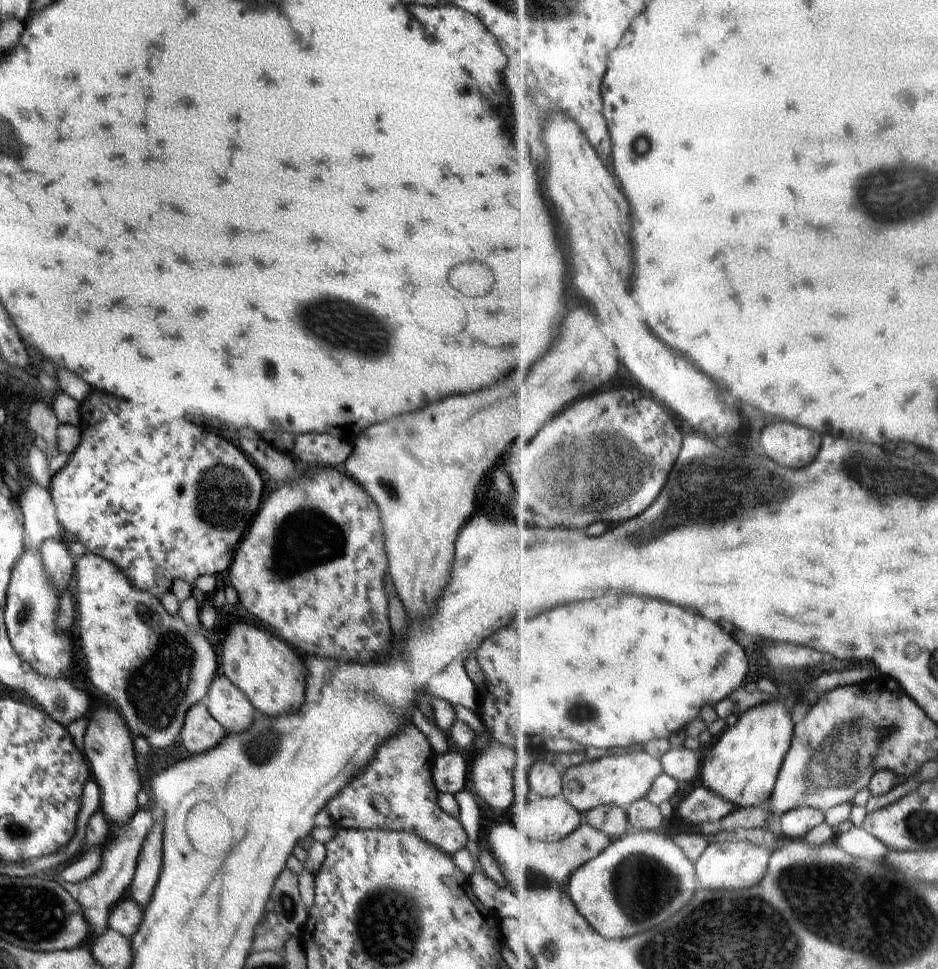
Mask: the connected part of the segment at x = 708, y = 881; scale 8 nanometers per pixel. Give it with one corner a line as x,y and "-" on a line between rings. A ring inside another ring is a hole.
749,841
710,842
696,861
700,884
708,890
740,890
758,886
768,874
772,854
766,846

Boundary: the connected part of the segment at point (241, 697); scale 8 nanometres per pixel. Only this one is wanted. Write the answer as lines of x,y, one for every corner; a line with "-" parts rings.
219,674
204,700
210,716
227,734
246,732
254,722
254,707
248,697
226,676

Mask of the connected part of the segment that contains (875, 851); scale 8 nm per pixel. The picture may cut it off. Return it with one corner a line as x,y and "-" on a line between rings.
853,826
844,833
838,833
835,841
850,852
850,856
858,856
859,859
882,860
892,851
880,838
870,834
863,826

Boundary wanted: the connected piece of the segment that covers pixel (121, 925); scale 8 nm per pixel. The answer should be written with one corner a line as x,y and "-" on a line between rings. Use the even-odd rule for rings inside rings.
131,897
122,899
112,910
108,917
108,926
131,939
144,920
144,909
140,908

